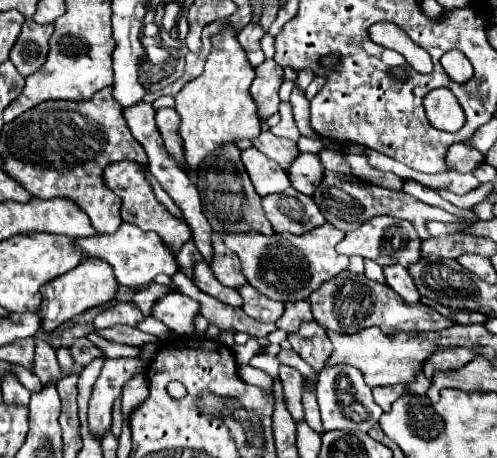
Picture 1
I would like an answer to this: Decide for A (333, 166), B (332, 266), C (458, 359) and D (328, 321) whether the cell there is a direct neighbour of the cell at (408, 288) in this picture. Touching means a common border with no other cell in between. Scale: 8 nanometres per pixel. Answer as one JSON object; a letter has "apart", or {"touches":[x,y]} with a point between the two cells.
{"A":"apart","B":"apart","C":"apart","D":{"touches":[400,295]}}

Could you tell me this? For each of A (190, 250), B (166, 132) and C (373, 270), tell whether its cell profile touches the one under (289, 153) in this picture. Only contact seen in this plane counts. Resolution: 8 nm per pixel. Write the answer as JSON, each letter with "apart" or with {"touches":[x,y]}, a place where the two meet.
{"A":"apart","B":"apart","C":"apart"}

